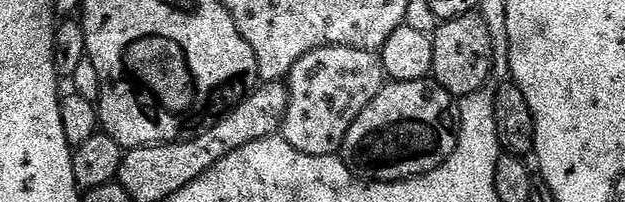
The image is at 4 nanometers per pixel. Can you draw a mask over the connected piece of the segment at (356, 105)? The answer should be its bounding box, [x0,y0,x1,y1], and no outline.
[279,45,387,157]

